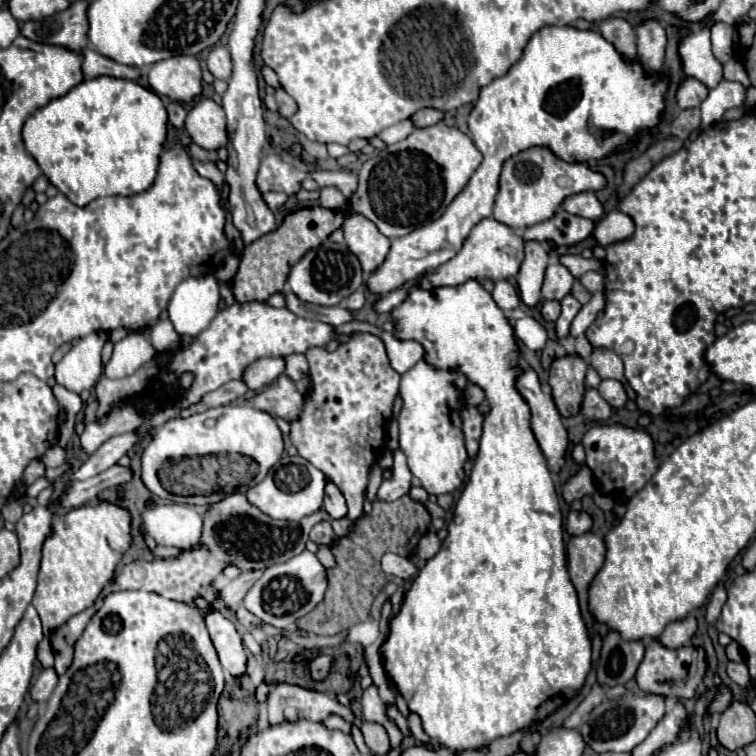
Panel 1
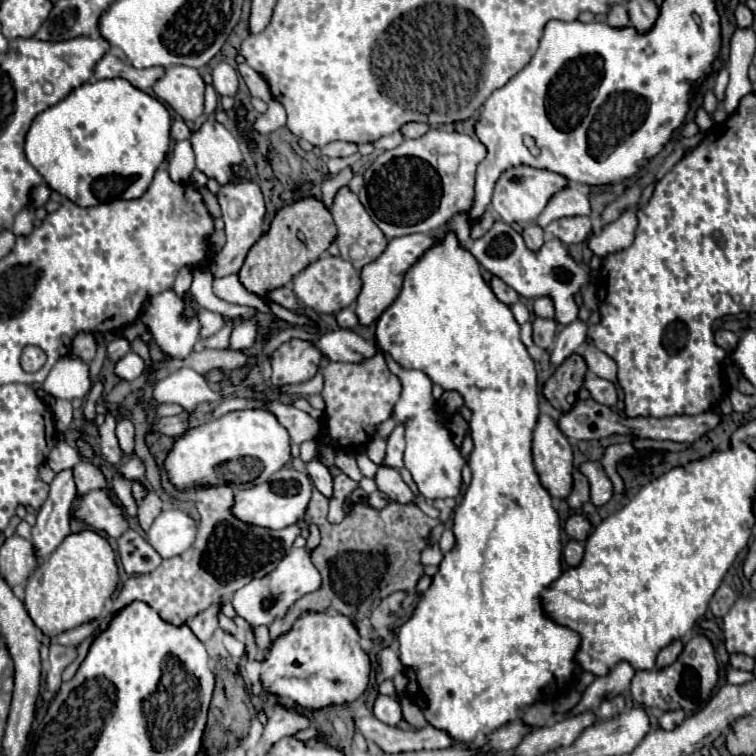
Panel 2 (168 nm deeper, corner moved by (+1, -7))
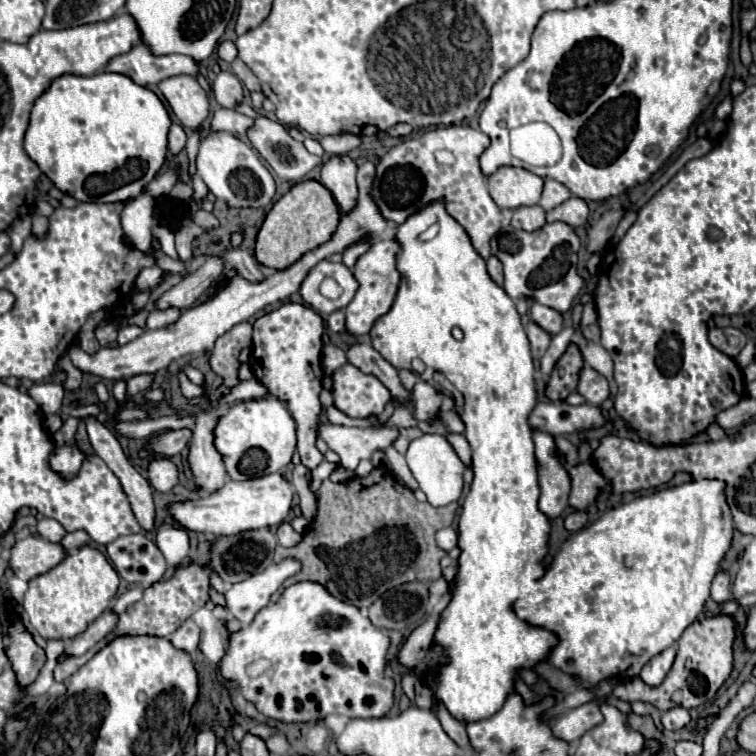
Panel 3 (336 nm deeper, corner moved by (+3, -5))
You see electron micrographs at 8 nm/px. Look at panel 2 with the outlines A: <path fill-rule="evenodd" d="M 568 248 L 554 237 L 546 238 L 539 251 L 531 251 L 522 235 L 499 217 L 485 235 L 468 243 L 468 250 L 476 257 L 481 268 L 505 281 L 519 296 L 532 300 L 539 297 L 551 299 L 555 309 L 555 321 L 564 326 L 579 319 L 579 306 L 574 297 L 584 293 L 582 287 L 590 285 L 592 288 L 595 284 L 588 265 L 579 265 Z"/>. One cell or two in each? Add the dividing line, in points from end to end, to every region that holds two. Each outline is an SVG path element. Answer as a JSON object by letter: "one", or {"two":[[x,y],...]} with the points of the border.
{"A":"one"}

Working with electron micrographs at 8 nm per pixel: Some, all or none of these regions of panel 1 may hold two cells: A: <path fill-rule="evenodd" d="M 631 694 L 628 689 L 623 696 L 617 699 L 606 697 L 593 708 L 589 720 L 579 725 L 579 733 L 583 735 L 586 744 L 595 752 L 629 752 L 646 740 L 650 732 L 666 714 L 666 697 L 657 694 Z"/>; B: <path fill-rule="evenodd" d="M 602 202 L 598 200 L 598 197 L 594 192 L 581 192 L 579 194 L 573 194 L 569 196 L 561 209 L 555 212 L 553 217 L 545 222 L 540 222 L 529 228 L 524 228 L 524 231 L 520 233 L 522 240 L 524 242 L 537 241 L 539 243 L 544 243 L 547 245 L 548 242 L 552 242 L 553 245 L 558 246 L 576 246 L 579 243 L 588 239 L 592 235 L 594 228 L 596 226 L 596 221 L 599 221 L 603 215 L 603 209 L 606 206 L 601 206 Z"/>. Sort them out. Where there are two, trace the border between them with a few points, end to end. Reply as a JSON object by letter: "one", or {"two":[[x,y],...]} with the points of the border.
{"A":"one","B":{"two":[[561,209],[574,215],[586,217],[595,223]]}}

